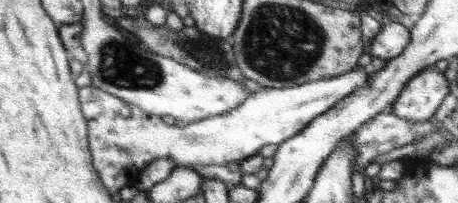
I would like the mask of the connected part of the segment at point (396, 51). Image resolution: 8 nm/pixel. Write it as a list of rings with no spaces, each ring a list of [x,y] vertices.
[[[396,18],[383,25],[381,31],[374,37],[370,47],[371,58],[390,60],[397,57],[411,41],[410,29]]]

